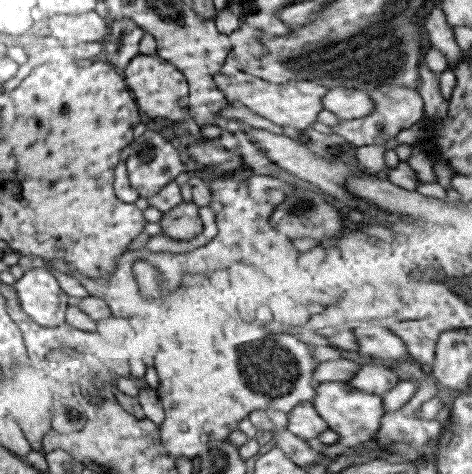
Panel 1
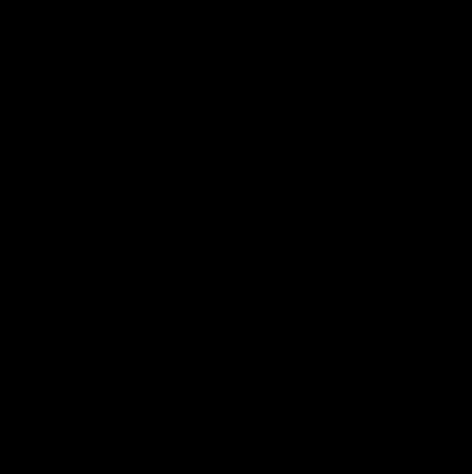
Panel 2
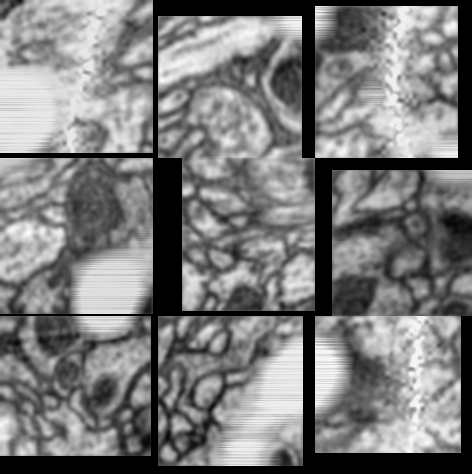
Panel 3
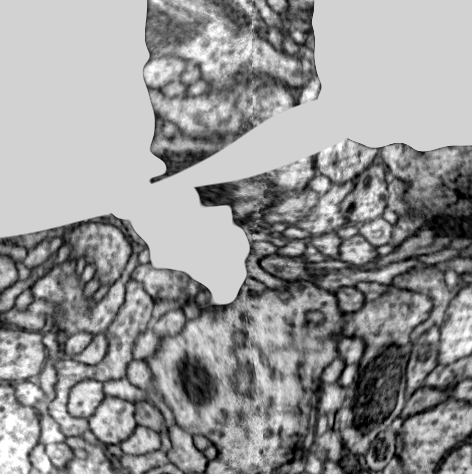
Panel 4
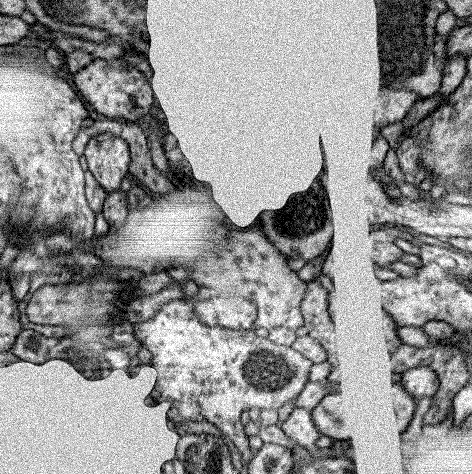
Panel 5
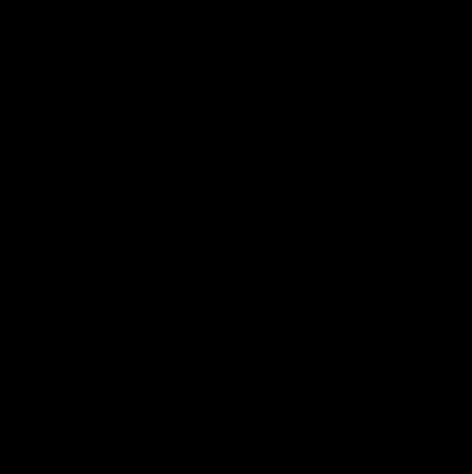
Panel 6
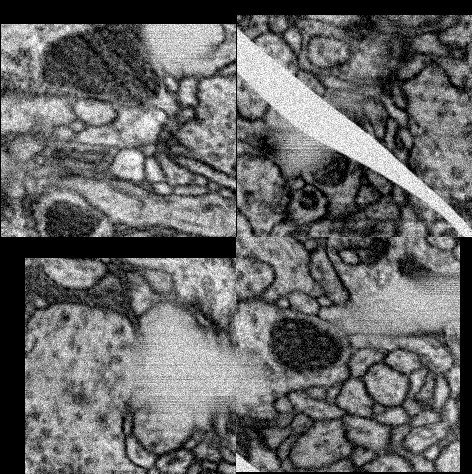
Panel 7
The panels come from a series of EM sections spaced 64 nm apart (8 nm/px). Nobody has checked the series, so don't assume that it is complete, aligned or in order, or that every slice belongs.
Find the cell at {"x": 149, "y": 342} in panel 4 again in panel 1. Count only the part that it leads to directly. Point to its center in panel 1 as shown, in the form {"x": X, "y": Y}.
{"x": 423, "y": 279}

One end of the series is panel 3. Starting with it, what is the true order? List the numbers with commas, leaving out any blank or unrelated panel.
3, 4, 5, 7, 1

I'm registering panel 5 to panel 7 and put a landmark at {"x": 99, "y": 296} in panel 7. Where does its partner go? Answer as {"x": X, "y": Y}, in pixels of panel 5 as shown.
{"x": 27, "y": 56}

